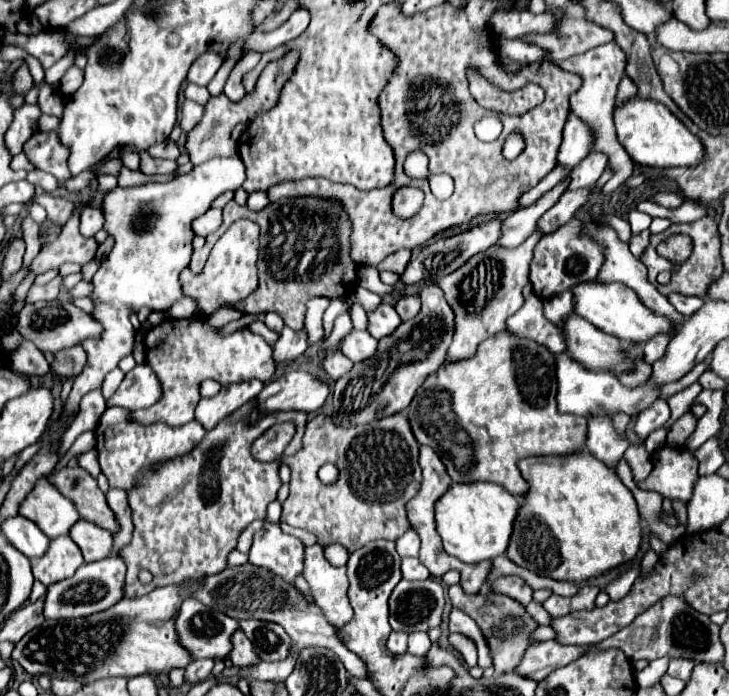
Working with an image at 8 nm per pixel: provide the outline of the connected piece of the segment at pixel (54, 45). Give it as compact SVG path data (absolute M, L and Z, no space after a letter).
M44 30L34 36L14 32L14 34L10 34L8 42L14 46L20 46L30 56L34 56L42 64L42 68L50 68L68 52L60 30Z

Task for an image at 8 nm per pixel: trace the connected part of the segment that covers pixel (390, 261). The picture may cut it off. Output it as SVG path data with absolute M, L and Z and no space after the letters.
M398 250L398 252L390 254L386 260L382 260L378 264L378 270L390 270L390 272L402 274L406 264L410 262L410 256L412 256L412 250Z

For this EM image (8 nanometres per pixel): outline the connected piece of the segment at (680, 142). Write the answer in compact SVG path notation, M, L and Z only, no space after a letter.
M640 96L624 102L614 110L614 124L618 142L626 148L634 162L650 168L694 168L700 162L706 162L704 144L664 106L654 100L644 100Z

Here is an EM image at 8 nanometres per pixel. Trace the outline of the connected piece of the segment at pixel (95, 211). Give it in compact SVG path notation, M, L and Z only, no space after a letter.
M86 206L80 212L80 234L82 236L94 236L104 226L102 210L96 206Z

